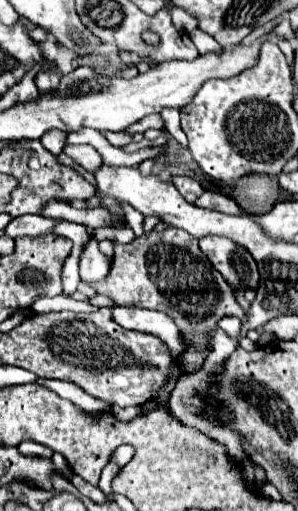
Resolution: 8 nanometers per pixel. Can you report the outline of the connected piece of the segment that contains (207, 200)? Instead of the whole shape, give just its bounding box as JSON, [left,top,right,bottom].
[195,192,245,214]

